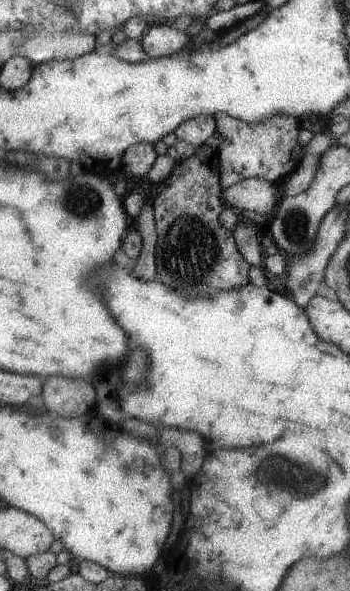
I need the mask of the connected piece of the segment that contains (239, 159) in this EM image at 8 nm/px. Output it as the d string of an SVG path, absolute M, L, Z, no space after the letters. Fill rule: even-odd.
M216 114L213 118L219 139L224 137L224 141L216 147L219 185L222 190L233 183L238 183L241 179L255 176L270 182L280 178L285 179L304 155L303 148L296 140L299 126L292 116L268 116L253 124L228 114Z

